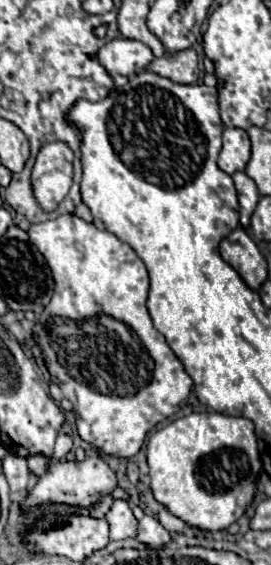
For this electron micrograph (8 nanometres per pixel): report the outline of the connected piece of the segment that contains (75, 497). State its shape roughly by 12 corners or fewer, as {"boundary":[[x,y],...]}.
{"boundary":[[99,457],[39,477],[25,509],[41,503],[91,507],[117,487]]}

